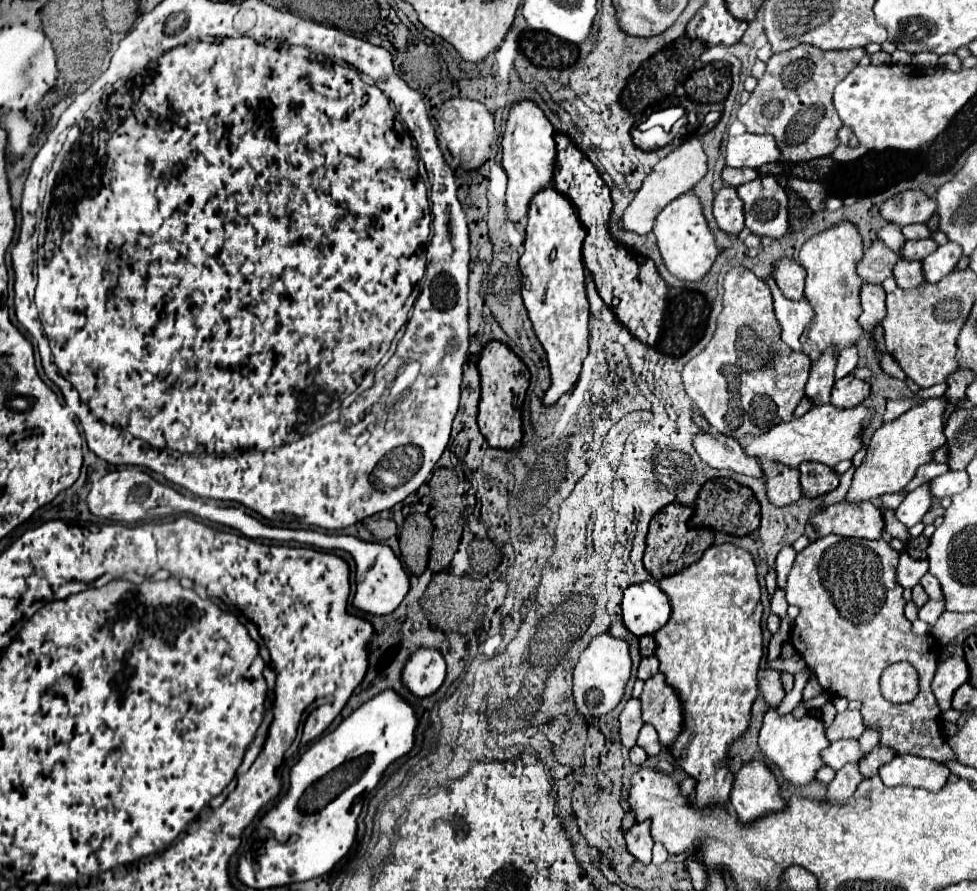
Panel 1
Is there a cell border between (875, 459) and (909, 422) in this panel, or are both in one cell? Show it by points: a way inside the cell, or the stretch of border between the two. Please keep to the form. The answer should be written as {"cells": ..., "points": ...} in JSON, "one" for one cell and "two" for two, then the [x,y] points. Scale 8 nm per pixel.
{"cells":"one","points":[[897,446]]}

